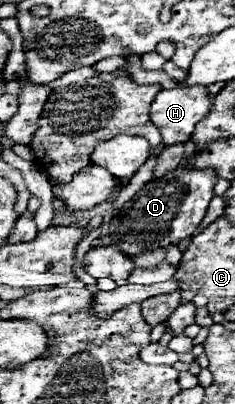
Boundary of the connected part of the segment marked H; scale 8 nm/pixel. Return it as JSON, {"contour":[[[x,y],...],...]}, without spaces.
{"contour":[[[178,83],[174,89],[162,89],[156,95],[156,101],[150,105],[150,119],[152,123],[160,129],[164,145],[174,145],[174,143],[184,143],[190,139],[196,123],[204,119],[214,107],[214,95],[208,93],[208,87],[204,85],[184,85]]]}

